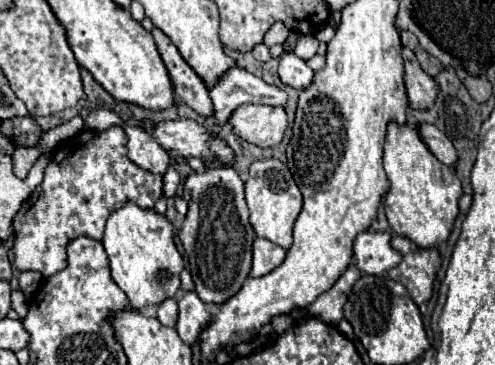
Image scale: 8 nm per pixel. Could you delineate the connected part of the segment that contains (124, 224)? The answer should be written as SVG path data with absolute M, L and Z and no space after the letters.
M127 204L109 216L103 246L109 256L111 276L127 294L131 308L143 310L147 306L159 306L167 298L177 296L181 286L179 274L185 264L173 242L173 226L165 216L159 216L155 210Z

